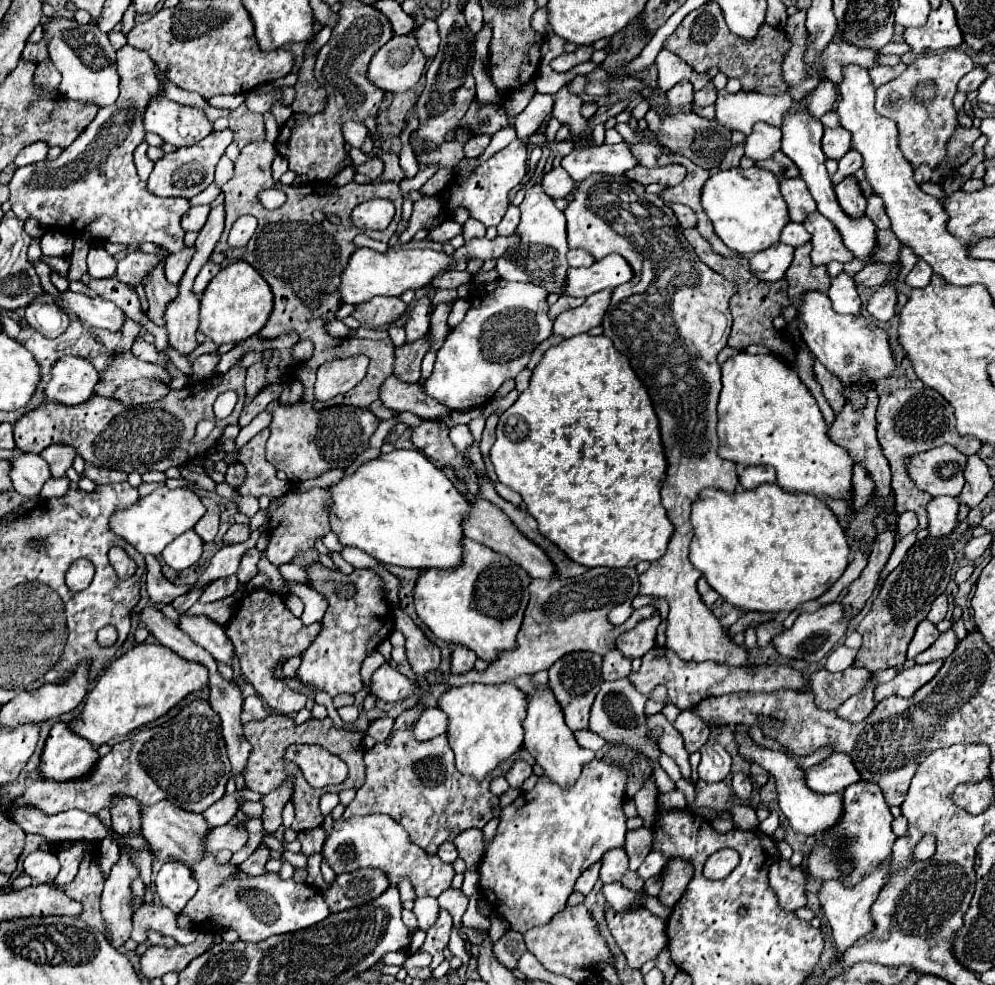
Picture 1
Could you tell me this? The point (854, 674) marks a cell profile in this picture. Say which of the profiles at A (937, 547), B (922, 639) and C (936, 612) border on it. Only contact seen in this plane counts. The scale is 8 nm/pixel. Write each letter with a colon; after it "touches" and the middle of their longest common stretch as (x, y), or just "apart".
A: touches (863, 667)
B: apart
C: apart

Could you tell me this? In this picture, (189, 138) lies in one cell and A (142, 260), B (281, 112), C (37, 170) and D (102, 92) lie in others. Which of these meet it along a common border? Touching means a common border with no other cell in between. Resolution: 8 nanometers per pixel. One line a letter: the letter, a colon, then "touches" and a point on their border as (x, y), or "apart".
A: apart
B: apart
C: touches (146, 109)
D: apart

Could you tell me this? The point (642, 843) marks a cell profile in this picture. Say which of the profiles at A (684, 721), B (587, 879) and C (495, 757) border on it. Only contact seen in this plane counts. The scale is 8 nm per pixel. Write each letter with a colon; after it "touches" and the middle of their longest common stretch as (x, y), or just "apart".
A: apart
B: apart
C: apart

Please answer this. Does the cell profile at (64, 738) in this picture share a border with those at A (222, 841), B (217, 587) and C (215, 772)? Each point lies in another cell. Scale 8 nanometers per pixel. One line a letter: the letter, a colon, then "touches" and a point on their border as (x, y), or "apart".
A: apart
B: apart
C: touches (73, 778)

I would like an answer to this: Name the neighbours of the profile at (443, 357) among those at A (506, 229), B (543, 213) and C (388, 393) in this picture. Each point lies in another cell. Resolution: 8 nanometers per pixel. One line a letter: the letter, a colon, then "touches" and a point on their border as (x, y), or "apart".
A: apart
B: touches (525, 282)
C: touches (436, 399)

